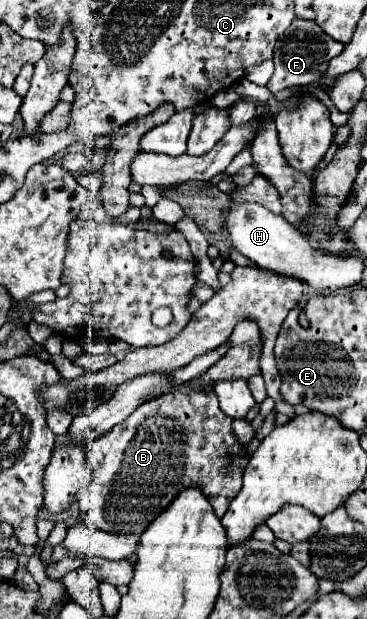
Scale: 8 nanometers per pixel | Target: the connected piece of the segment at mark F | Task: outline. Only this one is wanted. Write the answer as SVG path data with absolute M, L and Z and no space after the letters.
M296 18L290 24L290 30L286 30L286 34L282 34L282 38L278 38L276 48L274 48L274 76L272 80L266 84L268 90L272 94L284 90L284 88L306 88L310 84L314 84L324 72L326 66L330 62L330 58L338 56L344 50L344 44L326 36L326 32L322 32L320 26L316 26L314 20L300 20Z

